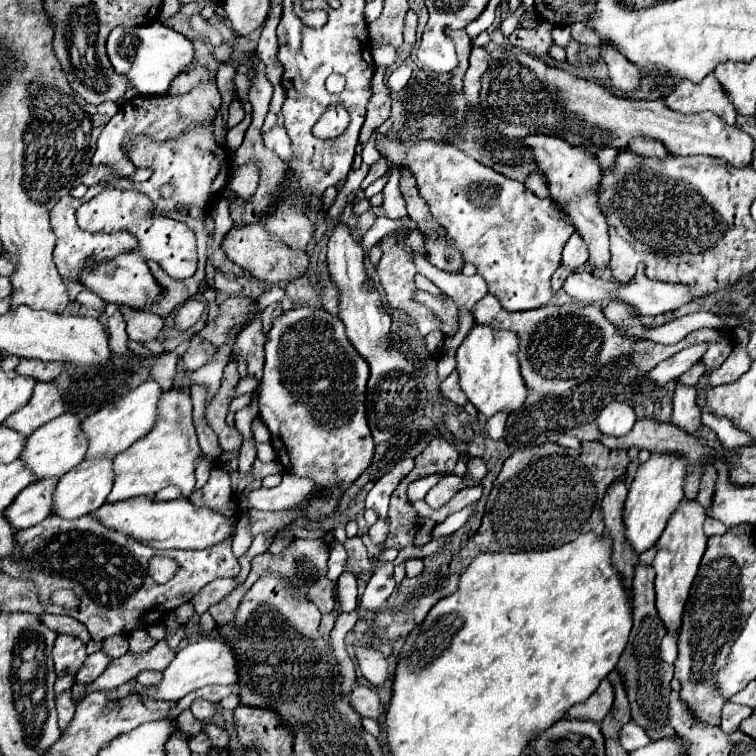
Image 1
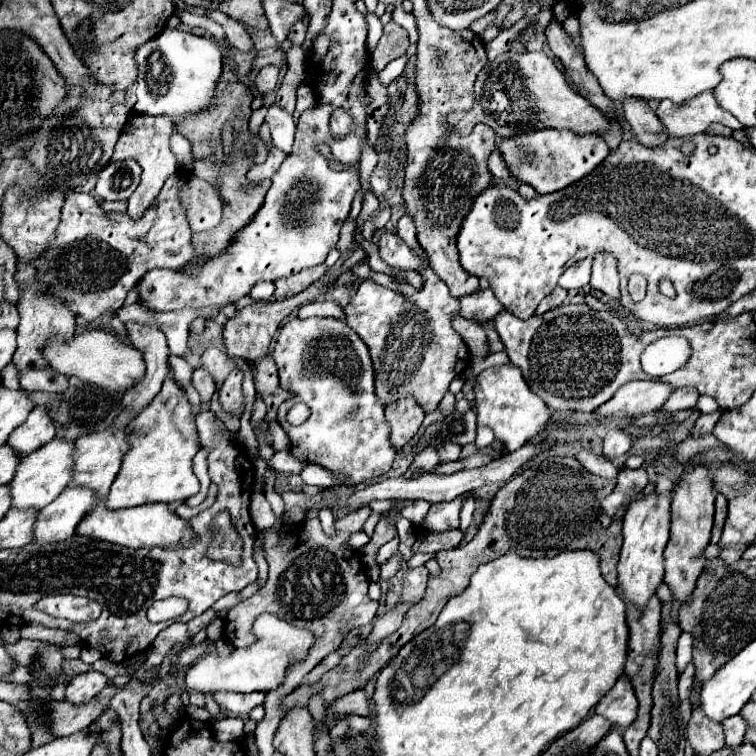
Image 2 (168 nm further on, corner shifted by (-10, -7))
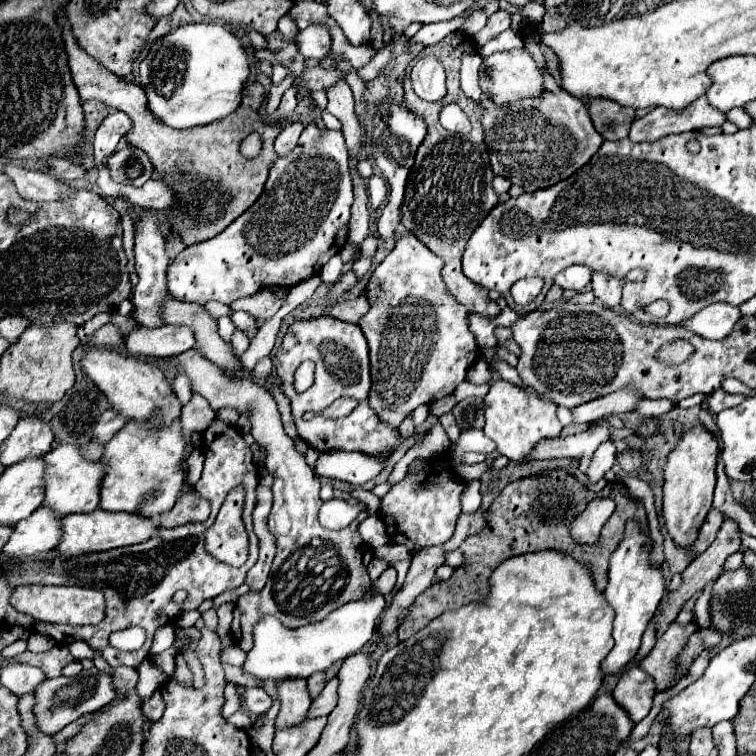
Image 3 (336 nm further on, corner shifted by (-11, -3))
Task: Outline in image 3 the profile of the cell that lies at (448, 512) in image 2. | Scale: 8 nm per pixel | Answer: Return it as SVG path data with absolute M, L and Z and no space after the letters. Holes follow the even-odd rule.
M442 456L420 460L428 466L424 472L404 478L382 498L380 516L386 524L390 540L394 544L406 544L408 550L420 550L426 546L438 546L450 540L456 520L460 516L460 492L464 482L448 468Z

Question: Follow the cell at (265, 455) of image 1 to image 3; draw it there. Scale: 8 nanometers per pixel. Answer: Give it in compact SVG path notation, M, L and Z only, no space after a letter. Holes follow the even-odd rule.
M192 452L188 456L188 472L186 472L186 484L190 488L196 486L196 482L202 476L202 462L204 462L204 454L202 452Z

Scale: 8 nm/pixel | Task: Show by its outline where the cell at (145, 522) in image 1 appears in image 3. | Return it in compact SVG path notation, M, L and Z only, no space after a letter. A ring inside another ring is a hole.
M96 508L94 512L82 512L82 514L68 514L64 516L64 538L60 540L60 546L56 550L64 556L72 554L88 554L96 550L108 550L108 548L120 548L130 544L140 544L148 538L152 538L158 530L158 524L154 524L152 518L136 516L132 512L108 512L102 508Z

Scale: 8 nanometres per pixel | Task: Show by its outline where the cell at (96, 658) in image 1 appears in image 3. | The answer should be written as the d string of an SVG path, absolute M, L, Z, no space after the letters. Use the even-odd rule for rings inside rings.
M90 668L90 670L82 670L78 676L74 678L66 678L66 676L58 676L58 678L46 678L42 684L38 684L36 688L36 706L34 706L34 714L38 720L38 728L44 734L56 734L60 732L66 724L74 722L76 718L80 718L86 712L94 712L102 706L106 706L108 702L114 700L114 686L112 686L112 676L104 674L98 668Z

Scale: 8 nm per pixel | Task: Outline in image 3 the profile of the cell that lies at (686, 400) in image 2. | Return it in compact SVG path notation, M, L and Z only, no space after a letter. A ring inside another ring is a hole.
M658 398L658 400L644 400L644 402L640 402L640 406L636 410L644 418L650 418L650 416L662 416L662 414L670 412L674 406L676 406L676 402L672 402L668 398Z

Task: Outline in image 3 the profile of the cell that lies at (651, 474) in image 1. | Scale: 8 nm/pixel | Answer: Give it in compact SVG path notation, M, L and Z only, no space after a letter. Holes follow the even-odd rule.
M630 518L624 528L624 538L610 558L608 586L604 590L606 602L612 604L614 612L616 612L614 630L612 630L616 644L610 650L606 662L602 664L602 670L606 676L622 670L626 666L626 662L630 662L636 656L636 652L640 648L642 632L646 630L648 620L654 616L660 600L666 596L666 580L662 574L662 566L652 564L652 560L650 560L652 550L654 550L654 540L652 540L650 532L644 530L636 518Z

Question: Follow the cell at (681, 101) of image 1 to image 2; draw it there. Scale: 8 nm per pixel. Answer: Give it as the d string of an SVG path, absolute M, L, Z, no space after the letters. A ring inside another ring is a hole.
M703 92L683 104L675 104L671 100L663 100L659 104L659 108L655 110L655 114L659 116L659 120L663 122L669 138L677 138L677 136L693 136L699 132L705 132L705 128L709 124L723 124L727 128L733 130L741 130L741 122L729 114L727 110L723 110L713 92Z

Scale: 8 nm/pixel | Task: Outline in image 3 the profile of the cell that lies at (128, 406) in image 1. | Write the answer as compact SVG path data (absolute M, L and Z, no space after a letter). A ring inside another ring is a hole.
M60 444L58 448L46 454L46 506L52 506L60 516L72 512L92 512L100 504L100 486L106 474L106 466L102 460L88 460L80 446Z

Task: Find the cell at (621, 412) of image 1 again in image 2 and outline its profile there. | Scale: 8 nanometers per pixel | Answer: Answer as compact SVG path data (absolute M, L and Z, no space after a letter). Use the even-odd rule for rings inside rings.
M623 428L611 430L603 440L603 456L609 460L627 454L629 448L631 448L631 436Z

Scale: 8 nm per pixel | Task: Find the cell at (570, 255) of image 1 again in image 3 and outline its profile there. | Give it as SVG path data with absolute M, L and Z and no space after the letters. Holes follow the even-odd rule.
M576 264L576 266L568 266L566 270L562 270L562 272L554 278L554 282L556 282L560 288L572 288L572 290L580 292L582 288L586 288L586 286L590 284L590 274L592 274L592 270L590 270L588 266Z

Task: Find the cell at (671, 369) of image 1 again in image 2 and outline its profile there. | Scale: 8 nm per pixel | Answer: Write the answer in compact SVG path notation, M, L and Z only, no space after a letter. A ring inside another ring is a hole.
M635 380L623 384L615 396L601 404L595 412L601 418L635 418L645 416L649 410L659 410L663 402L671 396L673 388L657 380Z

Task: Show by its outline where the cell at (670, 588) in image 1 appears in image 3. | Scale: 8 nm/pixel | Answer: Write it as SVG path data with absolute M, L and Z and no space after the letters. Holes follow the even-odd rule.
M692 428L686 432L678 446L668 454L668 462L664 468L664 506L662 514L666 520L668 534L676 542L676 546L692 548L698 538L698 530L706 520L706 514L712 508L712 494L716 484L716 458L720 446L718 440L706 428Z

